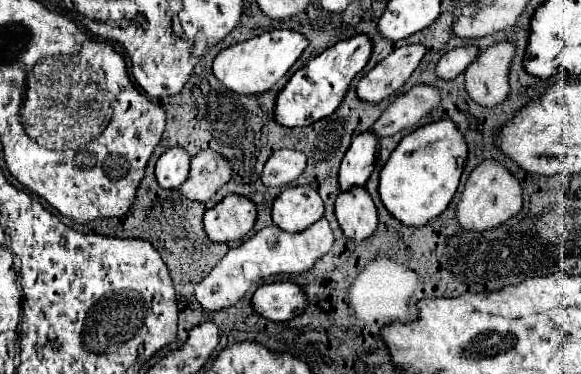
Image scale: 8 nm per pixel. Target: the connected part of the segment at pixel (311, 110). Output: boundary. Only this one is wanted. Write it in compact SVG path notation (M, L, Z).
M356 35L352 39L340 41L334 47L326 49L322 55L318 55L308 65L298 69L290 77L286 87L278 93L274 105L274 121L284 127L306 127L334 113L344 93L348 91L354 75L364 69L370 53L372 53L372 43L366 35Z

